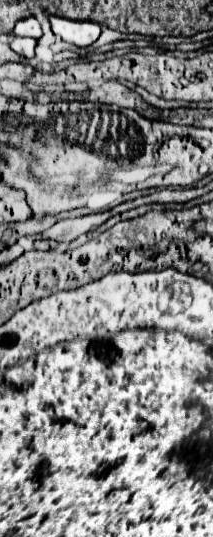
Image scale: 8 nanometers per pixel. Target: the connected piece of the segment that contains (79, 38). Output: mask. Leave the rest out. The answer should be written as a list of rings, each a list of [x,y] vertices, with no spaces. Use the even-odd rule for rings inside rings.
[[[51,16],[49,22],[55,36],[75,46],[91,46],[101,34],[101,26],[95,22],[79,22],[79,20],[59,18],[59,16]]]

